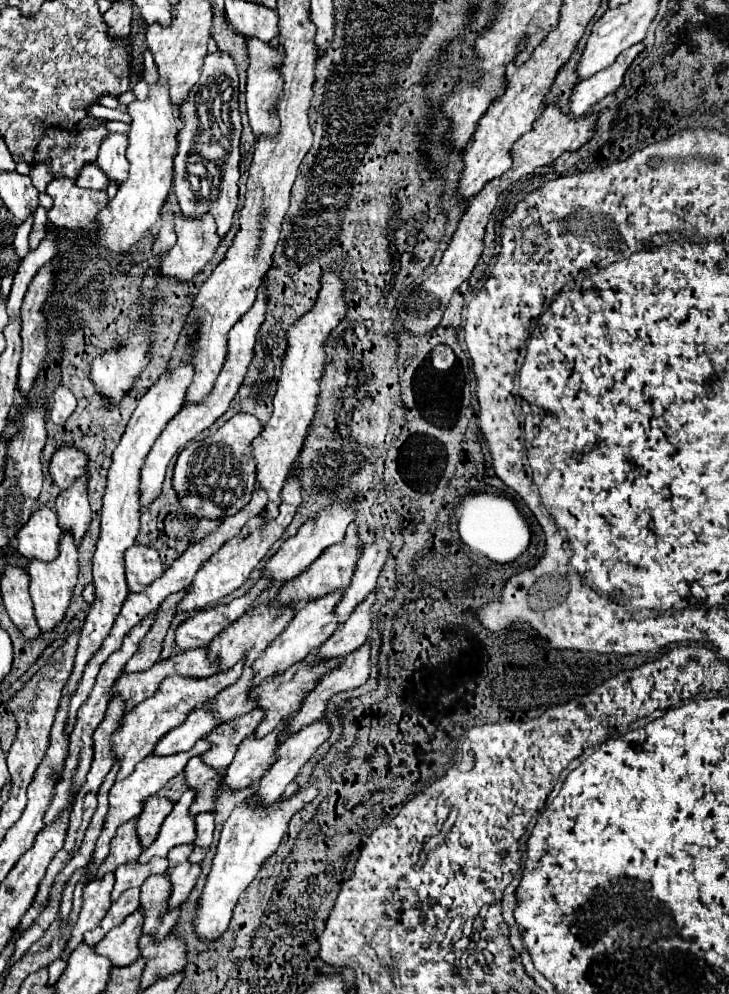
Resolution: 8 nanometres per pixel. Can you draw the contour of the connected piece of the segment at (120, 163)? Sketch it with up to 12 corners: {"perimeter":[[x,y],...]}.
{"perimeter":[[125,134],[103,140],[97,166],[117,186],[129,172]]}

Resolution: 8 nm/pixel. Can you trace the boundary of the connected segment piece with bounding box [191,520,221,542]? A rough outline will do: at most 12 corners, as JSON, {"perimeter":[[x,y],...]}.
{"perimeter":[[199,520],[191,542],[213,534],[221,520]]}

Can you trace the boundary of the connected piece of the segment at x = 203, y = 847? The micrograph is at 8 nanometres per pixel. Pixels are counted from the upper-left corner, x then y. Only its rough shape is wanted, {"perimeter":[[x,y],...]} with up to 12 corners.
{"perimeter":[[197,814],[195,850],[189,860],[201,862],[213,842],[215,818]]}

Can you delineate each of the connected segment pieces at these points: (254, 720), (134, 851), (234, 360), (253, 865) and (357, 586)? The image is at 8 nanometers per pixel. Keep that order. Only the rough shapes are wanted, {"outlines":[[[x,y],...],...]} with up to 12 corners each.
{"outlines":[[[255,708],[221,724],[207,736],[213,746],[201,758],[211,768],[225,770],[237,744],[265,720]],[[137,818],[117,830],[97,876],[139,858]],[[267,282],[229,332],[205,402],[185,404],[141,468],[141,510],[161,494],[171,458],[229,410],[255,356]],[[317,794],[243,800],[223,824],[195,914],[211,944]],[[391,544],[363,548],[355,576],[335,610],[341,624],[375,590]]]}

